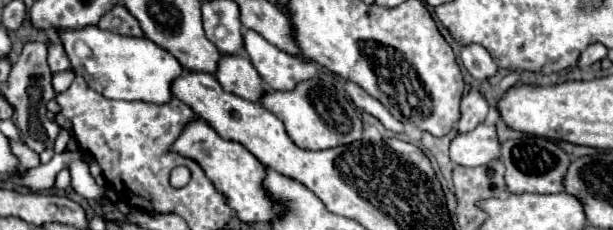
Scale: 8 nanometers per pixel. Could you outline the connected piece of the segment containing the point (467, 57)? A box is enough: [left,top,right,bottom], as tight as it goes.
[460,44,498,80]

